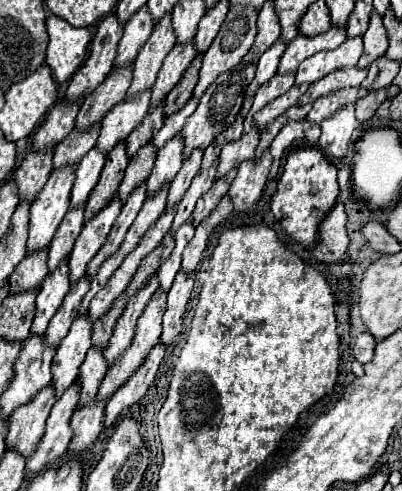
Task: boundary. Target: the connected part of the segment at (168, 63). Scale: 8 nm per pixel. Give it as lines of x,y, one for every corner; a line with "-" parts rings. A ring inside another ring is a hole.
188,42
188,46
174,46
174,50
164,58
164,64
160,68
160,74
152,86
152,98
150,98
150,112
162,104
162,100
170,94
170,90
180,82
190,62
196,58
194,42

